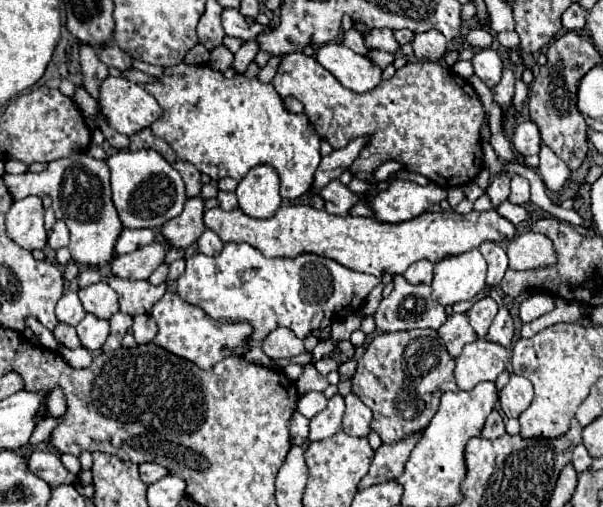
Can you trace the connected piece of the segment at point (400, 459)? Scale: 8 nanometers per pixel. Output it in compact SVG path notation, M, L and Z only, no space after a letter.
M417 432L413 436L407 436L405 440L399 440L393 444L381 444L381 448L375 452L375 458L371 462L367 476L359 482L359 490L371 484L379 484L379 482L401 476L401 472L405 470L405 460L409 460L411 450L421 440L421 436L423 432L421 434Z

